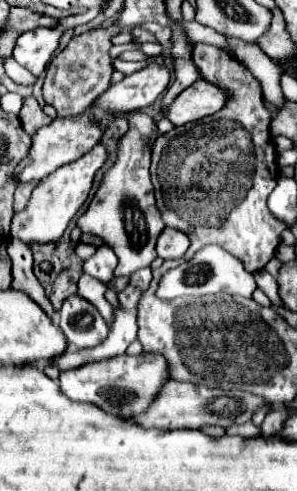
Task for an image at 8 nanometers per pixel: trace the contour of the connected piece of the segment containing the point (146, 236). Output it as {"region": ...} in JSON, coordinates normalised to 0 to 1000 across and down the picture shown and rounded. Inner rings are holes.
{"region":[[[475,226],[434,230],[421,242],[434,246],[434,267],[394,291],[394,328],[374,344],[354,348],[293,430],[259,446],[259,462],[273,462],[279,475],[333,479],[401,523],[387,564],[441,560],[475,544],[502,544],[529,523],[522,491],[556,466],[542,434],[522,418],[522,389],[502,356],[508,299],[535,275],[529,255],[502,234]]]}

